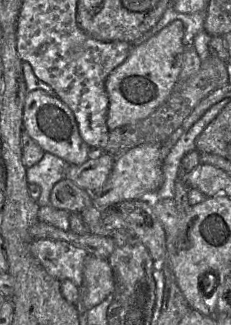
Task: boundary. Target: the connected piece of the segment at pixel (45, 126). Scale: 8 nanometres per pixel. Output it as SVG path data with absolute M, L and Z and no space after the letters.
M41 89L28 91L23 109L23 131L43 149L69 164L81 165L92 155L93 149L82 139L71 109L56 96Z

